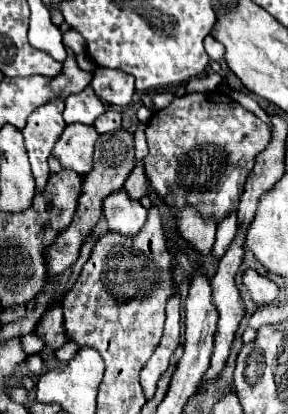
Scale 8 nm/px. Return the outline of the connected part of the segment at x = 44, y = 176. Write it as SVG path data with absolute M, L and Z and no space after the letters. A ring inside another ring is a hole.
M50 101L31 113L25 129L21 131L25 137L25 147L31 161L31 171L35 177L35 189L45 189L49 181L49 165L47 157L59 133L63 131L63 101Z

